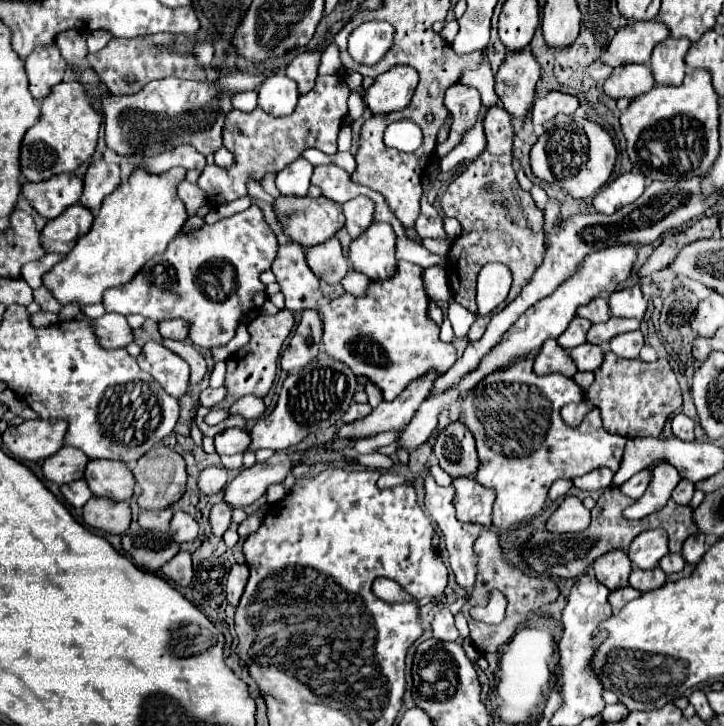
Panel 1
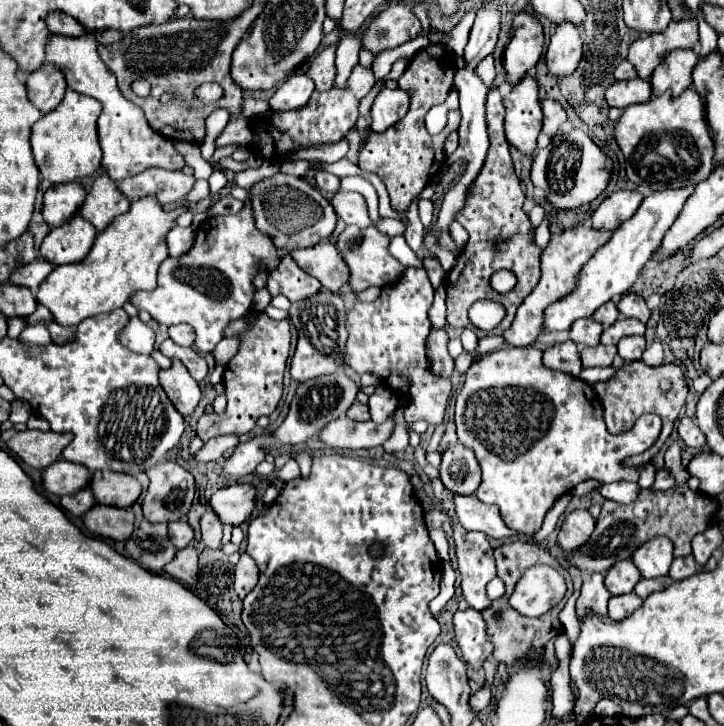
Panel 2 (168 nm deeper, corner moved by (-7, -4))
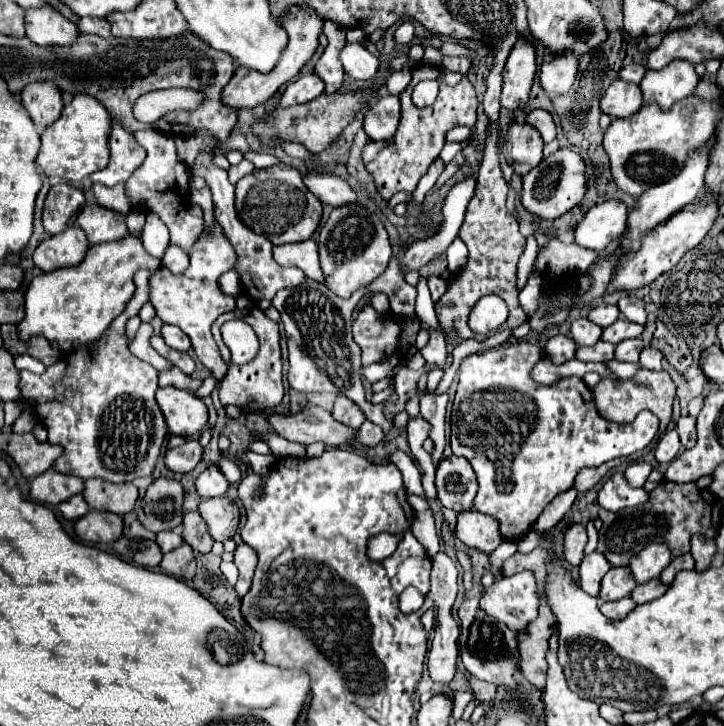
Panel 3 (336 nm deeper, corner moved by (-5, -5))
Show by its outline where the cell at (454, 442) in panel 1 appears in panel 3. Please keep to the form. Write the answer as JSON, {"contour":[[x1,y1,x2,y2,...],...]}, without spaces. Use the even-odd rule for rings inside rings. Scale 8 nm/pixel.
{"contour":[[449,456,437,466,437,494,445,508,469,512,477,494,477,478,465,458]]}

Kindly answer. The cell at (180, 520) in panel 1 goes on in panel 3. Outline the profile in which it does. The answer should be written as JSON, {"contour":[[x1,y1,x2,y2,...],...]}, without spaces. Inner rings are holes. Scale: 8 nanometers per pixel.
{"contour":[[167,530,167,532,159,532,157,538,155,538,155,542,159,544,161,552,171,552,171,550,175,550,177,546,183,544,183,538,181,538,179,534,175,534,173,530]]}

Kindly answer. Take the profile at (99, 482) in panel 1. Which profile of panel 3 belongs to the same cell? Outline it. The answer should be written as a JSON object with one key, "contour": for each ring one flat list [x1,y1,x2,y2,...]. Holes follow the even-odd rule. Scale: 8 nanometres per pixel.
{"contour":[[91,478,91,480,85,480,83,496,85,496,89,508,125,516,135,506,137,488,131,482,113,484,113,482,107,482,107,480]]}

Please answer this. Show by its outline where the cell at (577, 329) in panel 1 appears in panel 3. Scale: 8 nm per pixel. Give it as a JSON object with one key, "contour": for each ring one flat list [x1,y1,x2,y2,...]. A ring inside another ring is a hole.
{"contour":[[577,318,571,324,571,336,577,346,593,346,601,338,601,328,587,318]]}

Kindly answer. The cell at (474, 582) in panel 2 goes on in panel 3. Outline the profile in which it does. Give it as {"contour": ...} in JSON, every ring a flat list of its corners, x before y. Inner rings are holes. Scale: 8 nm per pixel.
{"contour":[[529,570,503,577,481,592,481,608,517,634,527,632,527,624,537,618,539,596,535,576]]}

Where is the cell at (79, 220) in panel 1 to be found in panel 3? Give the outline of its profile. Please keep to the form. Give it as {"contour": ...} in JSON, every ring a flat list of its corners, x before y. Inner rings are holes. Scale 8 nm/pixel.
{"contour":[[71,226,61,234,49,236,33,252,33,262,43,272,75,266,85,258,87,238,79,226]]}

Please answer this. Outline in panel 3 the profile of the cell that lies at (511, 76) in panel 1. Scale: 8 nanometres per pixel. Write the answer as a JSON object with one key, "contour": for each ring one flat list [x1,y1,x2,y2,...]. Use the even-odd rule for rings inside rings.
{"contour":[[519,120,511,124,509,132,505,134,503,154,513,170,519,176,525,176,543,160,543,140,535,128]]}

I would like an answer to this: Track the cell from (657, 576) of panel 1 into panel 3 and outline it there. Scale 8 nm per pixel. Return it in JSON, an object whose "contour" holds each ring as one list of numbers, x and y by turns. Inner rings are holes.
{"contour":[[651,580,647,584,639,584,633,592,631,592,631,598,635,604,645,604,645,602,651,602,659,596,663,596,667,590,665,584,661,584,661,580]]}

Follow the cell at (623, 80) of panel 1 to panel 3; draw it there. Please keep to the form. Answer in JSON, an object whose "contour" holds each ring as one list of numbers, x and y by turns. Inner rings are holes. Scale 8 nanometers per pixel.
{"contour":[[615,80,601,98,601,112,611,118,627,118,643,106,641,88,637,84]]}

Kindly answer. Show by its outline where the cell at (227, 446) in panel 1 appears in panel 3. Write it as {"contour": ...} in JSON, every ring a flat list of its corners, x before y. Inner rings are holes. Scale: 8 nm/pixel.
{"contour":[[185,440,179,448,167,450,165,466,171,472,185,474,185,472,191,472,197,466,197,462,201,460,201,454,203,454,203,448,199,446,197,440]]}

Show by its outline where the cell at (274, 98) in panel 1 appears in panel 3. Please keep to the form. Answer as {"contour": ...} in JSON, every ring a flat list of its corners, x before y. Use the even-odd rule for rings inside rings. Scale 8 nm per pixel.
{"contour":[[303,74,297,80,287,84,283,98,281,98,281,108,305,104,305,102,321,96,323,90,325,90,325,82,317,74]]}

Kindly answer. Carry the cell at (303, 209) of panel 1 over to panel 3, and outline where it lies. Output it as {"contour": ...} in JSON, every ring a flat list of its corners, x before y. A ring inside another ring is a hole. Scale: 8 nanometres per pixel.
{"contour":[[287,164,255,170,241,178,235,184,235,210,245,226,265,236,273,246,309,240,321,220,321,202,307,190,299,170]]}

